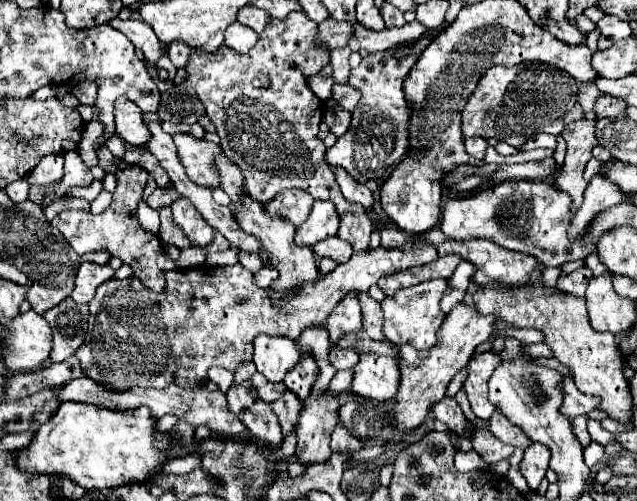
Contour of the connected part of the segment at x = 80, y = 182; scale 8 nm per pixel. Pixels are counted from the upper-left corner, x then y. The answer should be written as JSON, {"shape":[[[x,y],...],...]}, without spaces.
{"shape":[[[67,153],[65,155],[65,175],[63,175],[61,181],[55,183],[53,193],[49,195],[49,199],[51,201],[59,201],[59,199],[63,199],[67,195],[69,189],[73,189],[73,187],[87,187],[87,185],[91,185],[91,181],[93,181],[93,175],[83,165],[79,155],[77,153]]]}

